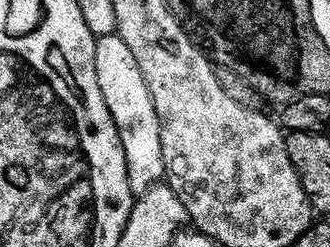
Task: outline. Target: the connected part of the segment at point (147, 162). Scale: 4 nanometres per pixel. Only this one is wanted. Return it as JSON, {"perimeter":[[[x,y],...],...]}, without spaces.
{"perimeter":[[[116,34],[99,36],[95,39],[95,78],[99,82],[99,90],[103,90],[103,102],[107,102],[107,110],[111,110],[111,118],[115,122],[115,130],[119,130],[119,142],[123,146],[123,158],[127,166],[127,182],[134,194],[141,194],[152,184],[161,184],[165,175],[163,162],[163,146],[159,142],[159,118],[155,114],[155,102],[151,102],[151,94],[147,90],[147,82],[143,82],[143,70],[139,70],[139,62],[131,55],[127,42]]]}

